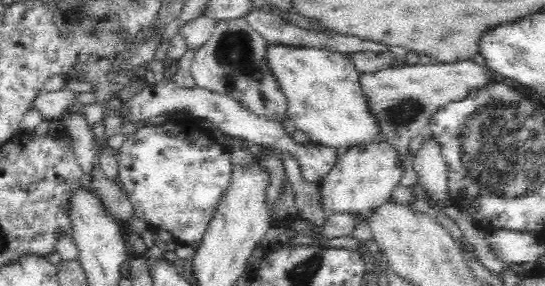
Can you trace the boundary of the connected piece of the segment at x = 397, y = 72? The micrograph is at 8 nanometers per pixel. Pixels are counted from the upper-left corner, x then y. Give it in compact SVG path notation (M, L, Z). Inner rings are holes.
M461 60L456 62L430 62L429 64L405 64L404 66L392 65L390 68L377 70L375 73L364 73L358 75L358 85L360 92L365 94L371 113L380 121L381 133L387 144L392 145L393 150L397 153L399 162L405 163L409 156L410 141L422 131L426 131L429 125L429 119L433 113L452 101L461 101L468 96L469 92L476 89L484 88L493 81L497 73L488 65L478 65L472 60Z

